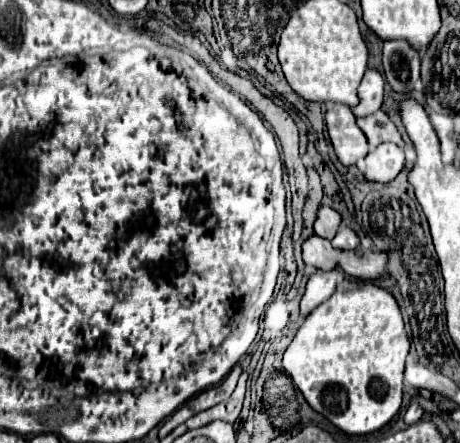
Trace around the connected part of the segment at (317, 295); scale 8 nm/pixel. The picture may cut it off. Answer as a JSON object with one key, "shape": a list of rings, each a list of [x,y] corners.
{"shape":[[[320,272],[316,276],[310,276],[310,280],[306,284],[304,298],[300,302],[302,318],[306,318],[310,314],[310,310],[314,310],[318,304],[322,304],[324,300],[328,300],[334,294],[336,280],[326,280],[326,274],[328,272]]]}

